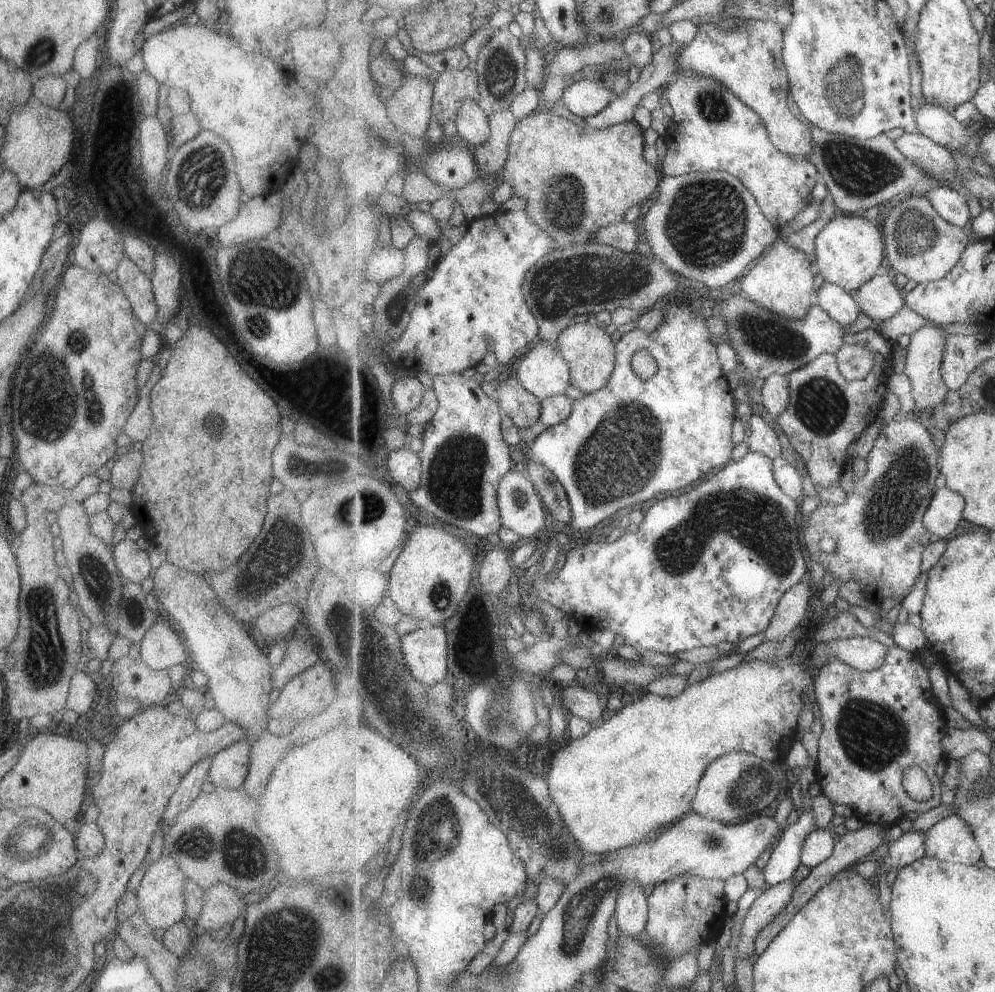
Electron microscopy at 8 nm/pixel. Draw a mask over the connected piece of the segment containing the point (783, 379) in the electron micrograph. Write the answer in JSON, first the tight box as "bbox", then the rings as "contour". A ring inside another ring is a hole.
{"bbox":[761,374,791,418],"contour":[[[774,374],[764,381],[761,389],[762,405],[772,418],[779,418],[791,402],[789,375]]]}

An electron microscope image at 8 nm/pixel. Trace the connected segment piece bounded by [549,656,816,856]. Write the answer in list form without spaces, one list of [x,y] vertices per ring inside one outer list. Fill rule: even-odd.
[[[791,656],[785,658],[777,658],[776,660],[745,660],[731,669],[724,670],[709,675],[709,678],[697,682],[697,684],[688,685],[683,694],[675,696],[675,698],[667,698],[665,696],[657,696],[653,692],[645,690],[643,696],[639,700],[631,702],[626,700],[620,710],[611,712],[605,717],[604,723],[598,728],[591,729],[585,736],[577,739],[570,739],[562,744],[559,750],[553,754],[552,763],[549,771],[549,785],[551,798],[557,802],[559,812],[561,812],[562,820],[567,824],[567,828],[571,830],[573,838],[577,840],[577,846],[583,854],[610,854],[617,852],[622,848],[631,846],[641,842],[651,836],[661,832],[664,828],[669,827],[671,823],[677,822],[682,816],[691,812],[695,800],[695,792],[699,788],[699,780],[703,776],[703,772],[707,770],[707,766],[719,758],[721,754],[729,752],[729,750],[751,750],[751,754],[766,761],[777,761],[783,763],[790,751],[791,745],[794,743],[799,724],[799,714],[803,712],[803,700],[801,694],[812,697],[810,693],[814,690],[816,676],[814,668],[811,672],[805,672],[805,666],[801,666],[799,662],[795,662]]]

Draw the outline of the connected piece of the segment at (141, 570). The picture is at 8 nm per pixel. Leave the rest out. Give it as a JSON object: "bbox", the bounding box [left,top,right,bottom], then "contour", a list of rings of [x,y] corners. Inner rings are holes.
{"bbox":[111,539,151,583],"contour":[[[123,539],[111,548],[117,572],[123,579],[140,583],[150,576],[151,566],[146,550],[141,550],[134,541]]]}

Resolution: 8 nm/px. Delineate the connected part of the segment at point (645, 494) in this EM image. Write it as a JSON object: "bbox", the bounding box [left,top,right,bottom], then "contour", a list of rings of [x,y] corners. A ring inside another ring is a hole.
{"bbox":[527,302,737,530],"contour":[[[685,302],[680,305],[667,304],[666,306],[662,306],[663,312],[665,312],[665,322],[659,326],[659,330],[647,332],[647,330],[641,330],[641,328],[635,327],[633,330],[622,335],[617,342],[618,363],[616,364],[614,375],[611,376],[611,380],[607,383],[607,386],[601,388],[601,390],[586,393],[580,399],[575,399],[571,416],[555,426],[547,427],[529,445],[527,449],[528,457],[535,460],[537,464],[547,464],[547,468],[551,468],[551,472],[555,472],[555,476],[559,478],[559,481],[563,484],[563,488],[566,489],[567,494],[570,496],[570,503],[574,512],[573,520],[571,520],[570,524],[573,528],[577,530],[590,530],[605,524],[609,516],[613,516],[621,508],[625,509],[627,506],[635,508],[642,502],[649,502],[653,498],[679,494],[683,488],[692,488],[708,476],[711,476],[718,469],[725,467],[731,461],[731,454],[733,454],[736,445],[733,442],[733,422],[737,420],[735,418],[736,394],[733,393],[728,376],[721,366],[717,344],[710,342],[709,338],[713,336],[710,325],[707,324],[707,319],[702,318],[697,311],[698,303],[696,306],[693,306],[693,303],[687,306]],[[641,349],[647,350],[655,358],[658,366],[656,373],[646,380],[643,380],[641,376],[637,376],[633,372],[633,366],[631,366],[635,352]]]}

